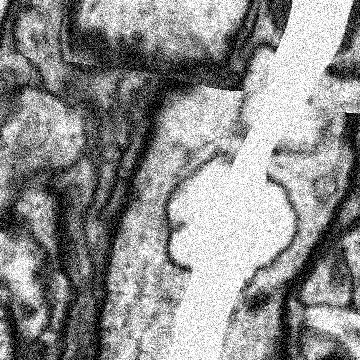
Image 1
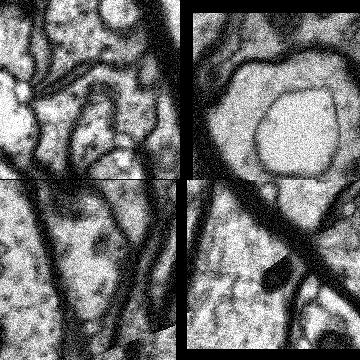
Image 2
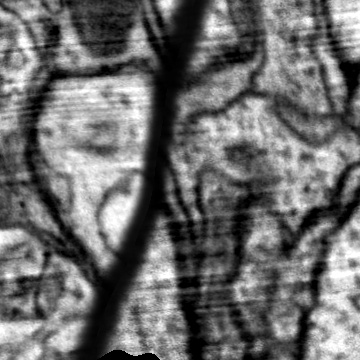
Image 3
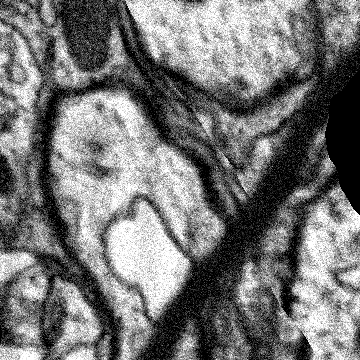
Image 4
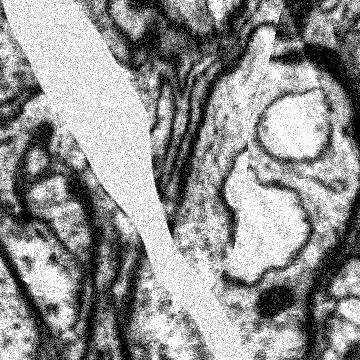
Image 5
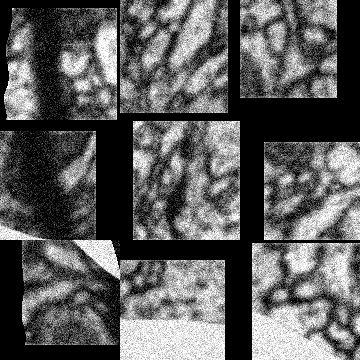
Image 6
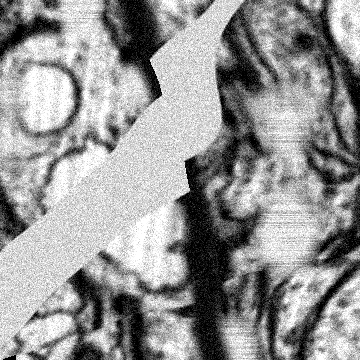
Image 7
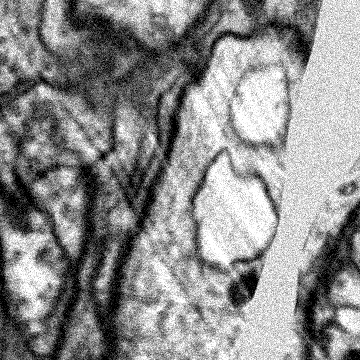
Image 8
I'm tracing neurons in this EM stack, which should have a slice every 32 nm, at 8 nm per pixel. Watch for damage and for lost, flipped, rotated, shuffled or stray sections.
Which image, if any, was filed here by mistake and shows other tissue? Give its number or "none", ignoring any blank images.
6

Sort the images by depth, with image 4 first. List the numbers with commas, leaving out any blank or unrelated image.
4, 3, 1, 7, 5, 8, 2

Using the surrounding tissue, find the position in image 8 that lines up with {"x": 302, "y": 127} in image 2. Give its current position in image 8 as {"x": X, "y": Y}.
{"x": 261, "y": 101}

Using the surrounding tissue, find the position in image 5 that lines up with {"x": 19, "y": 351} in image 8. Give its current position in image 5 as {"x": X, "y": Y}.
{"x": 53, "y": 356}

